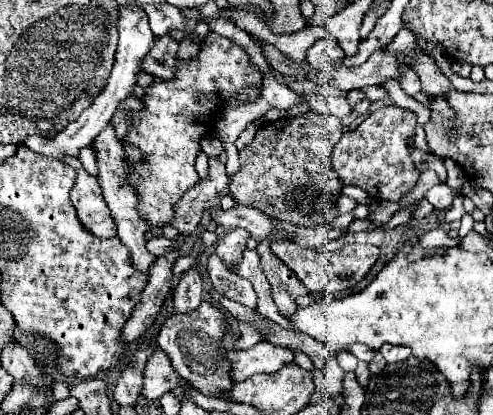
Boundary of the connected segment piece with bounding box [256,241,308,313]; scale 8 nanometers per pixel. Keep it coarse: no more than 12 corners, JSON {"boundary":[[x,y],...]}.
{"boundary":[[269,241],[256,251],[270,267],[272,297],[280,313],[294,313],[294,299],[308,293],[274,257]]}

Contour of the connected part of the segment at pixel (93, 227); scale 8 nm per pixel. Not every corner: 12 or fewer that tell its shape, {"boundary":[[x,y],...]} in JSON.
{"boundary":[[78,157],[64,163],[78,169],[70,193],[78,221],[96,237],[114,237],[98,179]]}

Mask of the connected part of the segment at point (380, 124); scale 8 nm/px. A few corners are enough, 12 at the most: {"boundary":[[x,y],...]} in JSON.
{"boundary":[[384,107],[344,133],[344,185],[400,201],[418,181],[416,115]]}

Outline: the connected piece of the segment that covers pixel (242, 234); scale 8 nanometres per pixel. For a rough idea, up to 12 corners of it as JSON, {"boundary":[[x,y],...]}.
{"boundary":[[234,229],[218,239],[216,255],[234,273],[242,261],[246,229]]}

